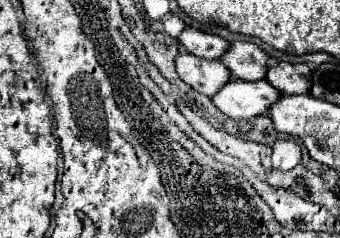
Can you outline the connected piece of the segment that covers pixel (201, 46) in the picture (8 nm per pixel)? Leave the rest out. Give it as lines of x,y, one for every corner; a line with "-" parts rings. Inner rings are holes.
186,27
180,37
178,37
178,45
186,51
186,53
192,53
196,57
202,57
202,59
218,59
226,47
230,45
228,41
216,37
216,35
210,35
210,33
202,33
194,27

